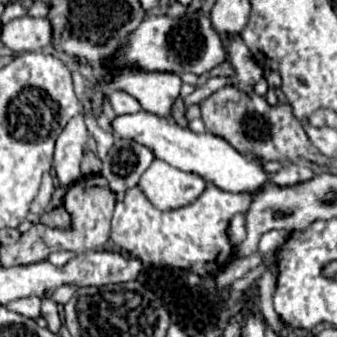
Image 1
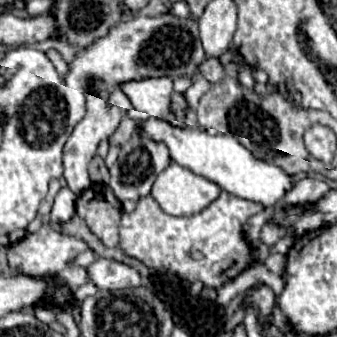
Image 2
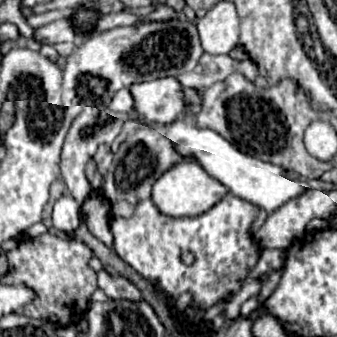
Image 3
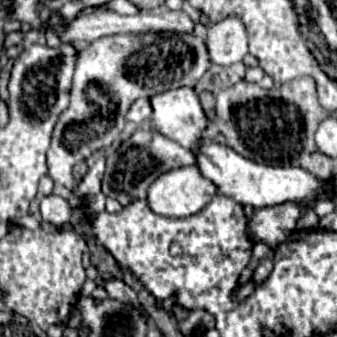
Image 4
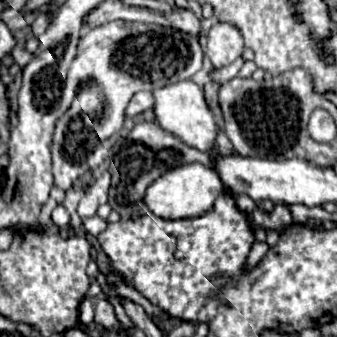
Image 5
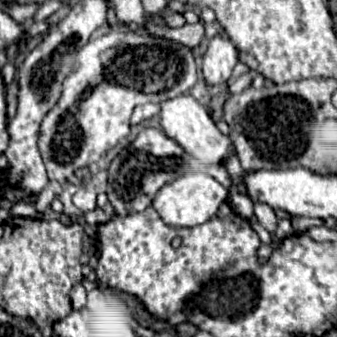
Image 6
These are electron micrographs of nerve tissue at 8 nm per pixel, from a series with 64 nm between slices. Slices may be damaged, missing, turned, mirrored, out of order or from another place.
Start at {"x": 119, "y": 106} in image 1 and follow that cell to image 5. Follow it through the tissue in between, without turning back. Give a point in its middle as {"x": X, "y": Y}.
{"x": 143, "y": 101}

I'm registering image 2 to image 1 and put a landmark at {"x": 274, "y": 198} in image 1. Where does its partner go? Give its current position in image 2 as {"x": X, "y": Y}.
{"x": 284, "y": 204}

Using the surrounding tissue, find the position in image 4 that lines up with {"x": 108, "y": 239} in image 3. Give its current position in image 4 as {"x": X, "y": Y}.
{"x": 98, "y": 232}

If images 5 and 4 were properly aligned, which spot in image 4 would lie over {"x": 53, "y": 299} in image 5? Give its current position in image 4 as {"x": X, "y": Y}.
{"x": 49, "y": 294}

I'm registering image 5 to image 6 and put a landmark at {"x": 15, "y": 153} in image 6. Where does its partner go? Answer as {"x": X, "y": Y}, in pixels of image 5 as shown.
{"x": 21, "y": 153}

